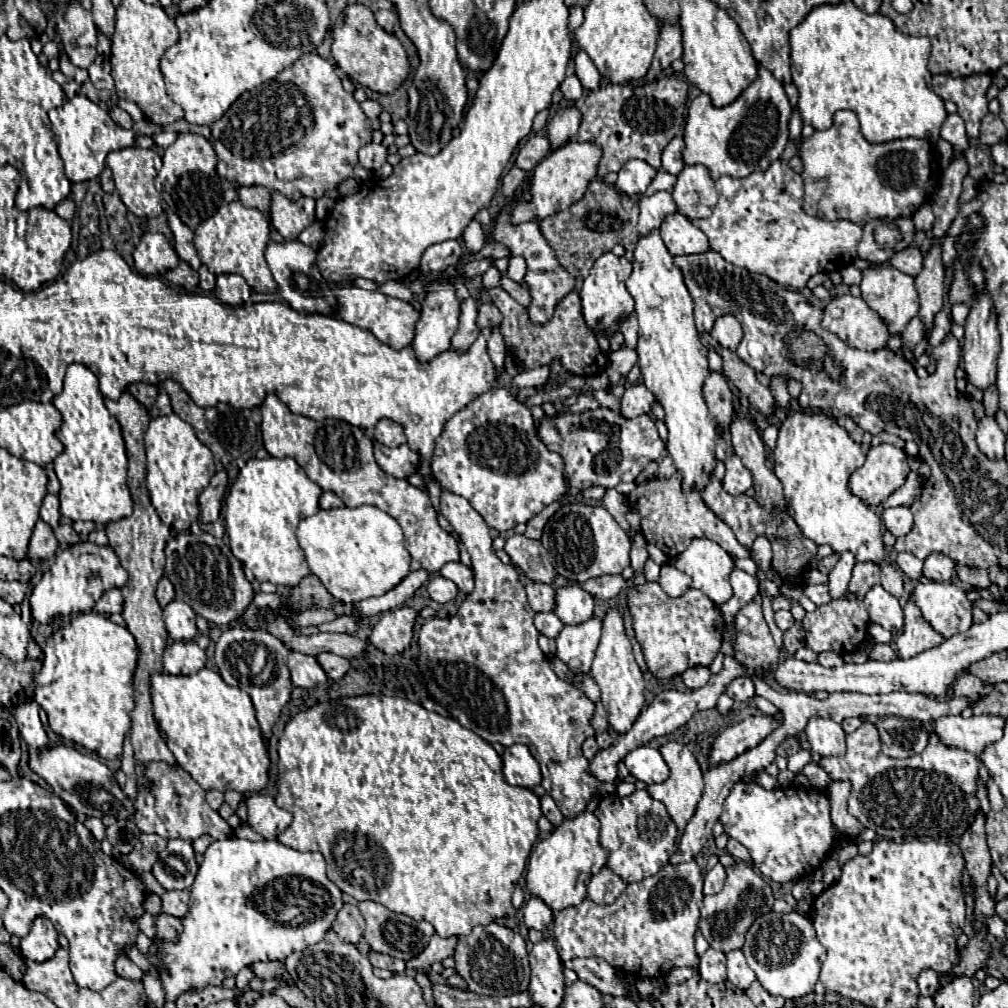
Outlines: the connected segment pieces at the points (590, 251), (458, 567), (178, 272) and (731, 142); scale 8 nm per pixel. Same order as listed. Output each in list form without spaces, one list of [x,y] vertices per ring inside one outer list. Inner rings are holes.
[[[593,180],[581,200],[541,220],[541,232],[549,240],[549,244],[553,244],[557,258],[561,260],[561,266],[565,266],[567,272],[571,272],[577,280],[583,280],[585,276],[589,276],[595,258],[601,256],[603,252],[611,252],[615,244],[625,246],[625,250],[635,250],[635,244],[639,240],[635,230],[637,216],[639,216],[637,198],[621,196],[621,192],[615,192],[613,186]],[[589,216],[599,216],[599,220],[589,220]]]
[[[461,562],[445,564],[439,574],[449,578],[449,580],[453,580],[463,594],[471,594],[473,592],[473,572],[467,566],[463,566]]]
[[[179,260],[179,264],[177,264],[173,270],[165,272],[165,280],[171,282],[173,286],[177,286],[177,288],[195,290],[197,284],[199,284],[199,272],[193,270],[187,262]]]
[[[759,66],[759,80],[755,80],[733,104],[715,108],[707,94],[701,94],[691,102],[683,132],[683,162],[687,166],[703,164],[713,180],[723,174],[741,178],[751,172],[767,170],[771,162],[779,160],[789,142],[789,116],[791,106],[783,84],[775,80],[767,68]]]

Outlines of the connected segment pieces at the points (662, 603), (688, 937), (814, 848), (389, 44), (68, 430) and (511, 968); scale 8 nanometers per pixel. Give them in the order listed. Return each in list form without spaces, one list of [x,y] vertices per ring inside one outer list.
[[[645,582],[643,586],[631,586],[627,592],[627,604],[647,668],[657,678],[681,674],[691,666],[709,666],[719,654],[725,622],[721,620],[719,608],[701,590],[689,588],[683,596],[671,598],[657,582]]]
[[[695,860],[683,864],[667,864],[655,876],[649,876],[635,884],[627,884],[625,892],[611,906],[599,906],[585,898],[581,904],[561,910],[553,922],[555,946],[563,962],[573,958],[603,958],[619,974],[631,974],[635,978],[661,978],[675,966],[689,966],[697,970],[699,956],[695,952],[695,932],[701,904],[703,876]]]
[[[737,782],[725,800],[721,824],[725,832],[739,840],[751,854],[755,868],[773,882],[799,880],[813,874],[817,864],[827,858],[831,848],[837,844],[837,832],[831,822],[831,806],[825,790],[803,790],[797,786],[765,790],[757,784]]]
[[[351,4],[343,12],[343,20],[333,26],[331,56],[335,64],[355,82],[379,94],[393,94],[409,76],[409,60],[401,42],[385,32],[373,18],[373,12],[363,4]]]
[[[71,364],[65,374],[65,386],[59,396],[53,398],[53,406],[63,416],[63,428],[59,430],[59,440],[63,442],[65,450],[55,458],[55,474],[61,482],[61,514],[75,520],[91,520],[99,524],[107,524],[113,520],[127,518],[133,512],[133,500],[127,488],[127,454],[125,454],[125,442],[121,436],[121,426],[117,420],[109,414],[103,402],[103,394],[99,390],[97,376],[85,368],[83,364]]]
[[[497,922],[475,926],[469,936],[459,936],[455,948],[455,970],[467,982],[467,988],[485,996],[511,996],[529,986],[529,960],[525,940],[517,930],[505,928]]]

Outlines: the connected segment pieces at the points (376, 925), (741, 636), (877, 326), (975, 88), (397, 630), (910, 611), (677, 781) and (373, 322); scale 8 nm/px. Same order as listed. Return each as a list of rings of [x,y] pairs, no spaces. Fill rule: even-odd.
[[[343,893],[343,901],[359,908],[359,912],[365,918],[365,934],[363,934],[363,938],[371,946],[371,950],[375,950],[379,954],[387,954],[387,956],[401,958],[401,960],[407,962],[407,960],[415,958],[417,954],[421,954],[425,950],[425,946],[429,944],[429,938],[435,932],[435,928],[429,922],[425,922],[425,920],[417,922],[417,920],[413,920],[409,916],[395,914],[395,912],[387,910],[385,906],[381,906],[377,902],[371,902],[371,900],[359,902],[359,900],[355,900],[355,898],[345,893]]]
[[[749,602],[735,618],[735,658],[747,668],[767,672],[781,660],[781,650],[775,646],[761,608]]]
[[[851,294],[833,298],[821,318],[821,326],[839,336],[849,348],[875,352],[887,346],[889,332],[877,312],[873,312],[863,298]]]
[[[945,74],[933,76],[933,92],[943,100],[951,100],[957,104],[957,112],[965,122],[969,138],[979,136],[981,120],[989,112],[985,98],[989,84],[989,74],[975,74],[969,78],[951,78]]]
[[[409,606],[385,612],[381,620],[373,626],[369,642],[385,654],[403,652],[411,644],[415,618],[417,618],[417,612]]]
[[[907,602],[903,612],[905,612],[905,626],[895,640],[897,658],[903,658],[903,660],[913,658],[923,650],[935,648],[945,642],[943,636],[937,636],[937,632],[933,632],[933,628],[929,628],[929,624],[921,620],[921,612],[917,612],[915,604]]]
[[[667,742],[665,746],[659,748],[659,752],[661,752],[661,756],[665,758],[667,766],[671,768],[671,776],[669,776],[669,780],[665,780],[663,784],[651,784],[651,786],[647,788],[647,792],[649,792],[655,800],[659,800],[659,802],[665,804],[665,808],[667,808],[667,812],[671,814],[671,818],[673,818],[673,822],[675,822],[675,826],[677,826],[677,832],[679,832],[679,836],[681,836],[683,830],[685,830],[685,826],[687,826],[687,822],[693,818],[695,808],[697,808],[699,800],[701,800],[701,794],[703,794],[703,776],[701,776],[701,770],[699,770],[699,764],[697,764],[695,756],[689,752],[689,748],[687,748],[685,744]]]
[[[339,284],[333,288],[337,300],[339,300],[339,310],[337,316],[353,326],[359,326],[363,330],[369,330],[375,338],[379,338],[383,344],[391,346],[393,350],[403,350],[409,346],[415,338],[415,324],[419,320],[419,310],[405,300],[385,296],[381,292],[369,292],[361,290],[351,284]]]

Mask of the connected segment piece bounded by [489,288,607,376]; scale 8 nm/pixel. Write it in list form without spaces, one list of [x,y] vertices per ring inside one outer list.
[[[491,288],[489,296],[503,314],[501,334],[505,338],[505,344],[515,352],[515,356],[519,358],[519,362],[523,364],[525,370],[539,368],[539,366],[551,364],[555,360],[559,360],[561,366],[567,368],[571,374],[579,374],[579,376],[593,376],[593,374],[605,370],[607,358],[601,352],[593,332],[589,332],[585,328],[585,320],[581,316],[581,300],[579,300],[577,292],[571,292],[569,296],[565,296],[561,300],[561,304],[557,306],[555,316],[549,320],[549,324],[543,324],[543,326],[533,324],[527,318],[525,306],[521,306],[517,300],[513,300],[503,288]]]

